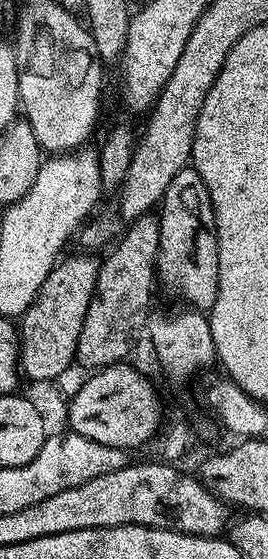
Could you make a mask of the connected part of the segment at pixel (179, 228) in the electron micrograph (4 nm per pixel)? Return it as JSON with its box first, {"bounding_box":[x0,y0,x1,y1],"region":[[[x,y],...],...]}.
{"bounding_box":[156,168,218,312],"region":[[[193,168],[176,172],[172,176],[172,184],[168,184],[168,192],[164,192],[158,214],[160,224],[160,248],[156,278],[162,282],[178,298],[183,298],[187,307],[208,312],[216,304],[218,291],[218,236],[214,232],[214,209],[208,196],[208,188],[204,188],[204,180]]]}

